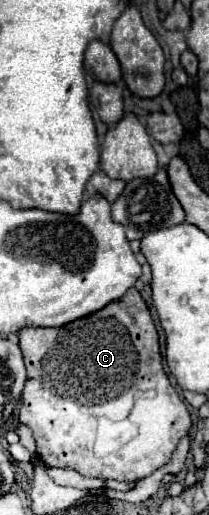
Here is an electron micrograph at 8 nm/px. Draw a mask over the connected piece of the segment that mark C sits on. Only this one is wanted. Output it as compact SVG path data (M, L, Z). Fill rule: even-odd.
M136 287L78 321L62 327L24 327L18 331L18 337L28 369L20 423L32 429L36 453L44 465L74 469L84 477L140 481L166 465L178 441L188 435L190 413L164 373L158 331Z

